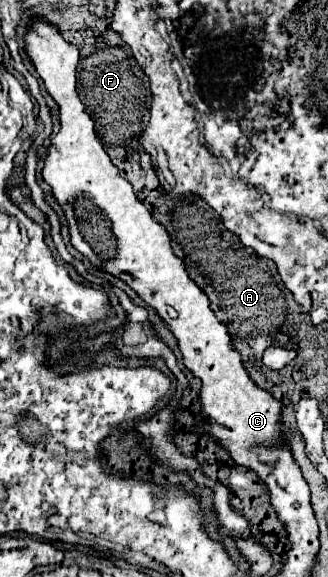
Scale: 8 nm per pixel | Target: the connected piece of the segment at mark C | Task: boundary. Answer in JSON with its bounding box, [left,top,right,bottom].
[25,17,309,507]

